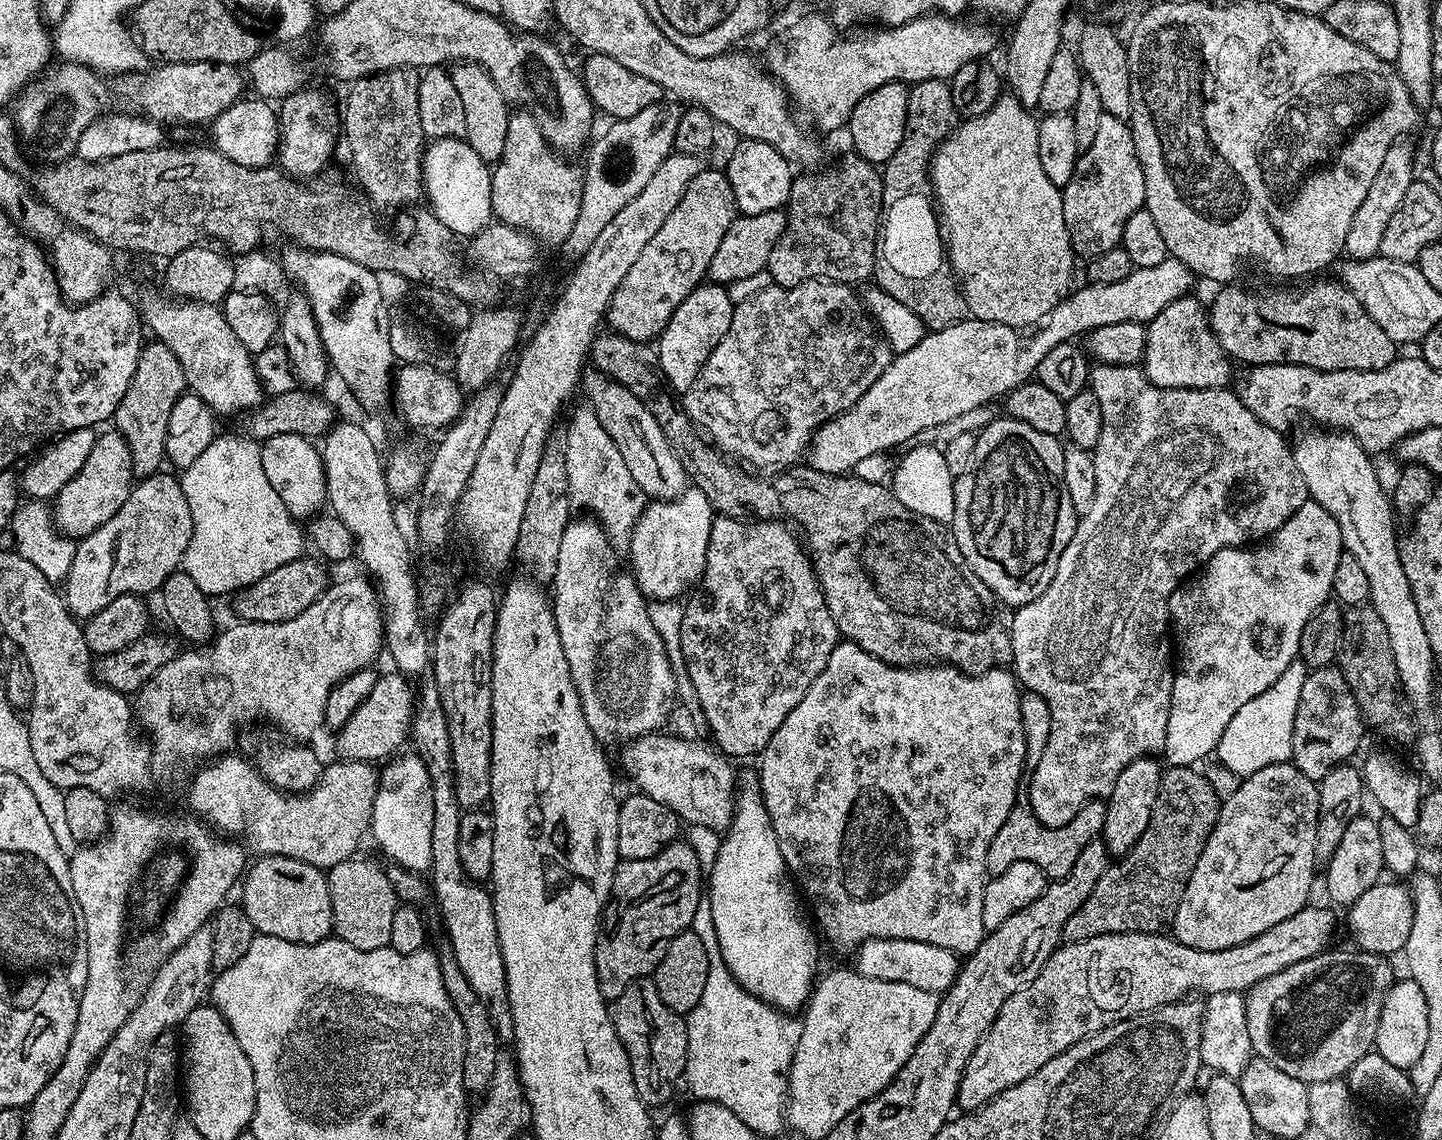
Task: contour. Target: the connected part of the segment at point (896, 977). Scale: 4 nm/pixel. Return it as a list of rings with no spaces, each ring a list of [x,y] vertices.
[[[882,938],[867,940],[855,949],[855,971],[866,978],[874,978],[882,982],[906,982],[906,986],[918,986],[918,990],[926,990],[943,994],[956,981],[961,961],[956,961],[957,953],[950,948],[934,946],[930,942],[903,940],[902,938]]]

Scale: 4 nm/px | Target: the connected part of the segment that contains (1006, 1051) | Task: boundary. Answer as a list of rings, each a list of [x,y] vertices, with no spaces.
[[[1303,908],[1298,910],[1298,914],[1286,918],[1286,922],[1278,922],[1278,926],[1258,934],[1258,938],[1213,952],[1191,948],[1160,932],[1107,932],[1098,938],[1061,943],[1042,966],[1038,978],[1002,1002],[1002,1010],[992,1023],[992,1029],[981,1038],[970,1062],[966,1062],[960,1083],[959,1107],[964,1110],[981,1108],[1002,1094],[1002,1090],[1030,1078],[1030,1074],[1046,1066],[1050,1058],[1119,1020],[1129,1020],[1132,1016],[1183,1001],[1191,997],[1188,996],[1191,992],[1204,992],[1205,997],[1227,992],[1244,994],[1262,982],[1262,978],[1270,978],[1270,974],[1278,974],[1286,970],[1286,966],[1294,966],[1318,955],[1325,951],[1327,944],[1324,943],[1336,932],[1336,916],[1331,912],[1333,909],[1328,908]]]

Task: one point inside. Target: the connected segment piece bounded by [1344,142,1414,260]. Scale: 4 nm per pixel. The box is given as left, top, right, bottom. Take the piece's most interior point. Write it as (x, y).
(1364, 239)

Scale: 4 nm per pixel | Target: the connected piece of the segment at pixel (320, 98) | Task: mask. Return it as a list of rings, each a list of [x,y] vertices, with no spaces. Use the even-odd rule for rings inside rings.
[[[304,86],[279,101],[280,142],[278,167],[281,172],[301,182],[311,181],[329,167],[328,159],[336,148],[336,139],[342,136],[342,116],[338,104],[324,92],[315,92]]]

